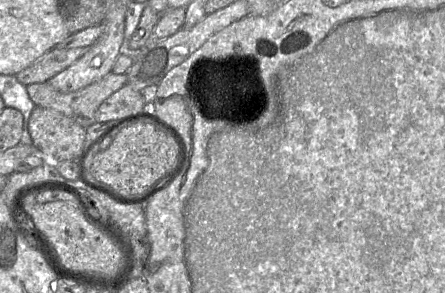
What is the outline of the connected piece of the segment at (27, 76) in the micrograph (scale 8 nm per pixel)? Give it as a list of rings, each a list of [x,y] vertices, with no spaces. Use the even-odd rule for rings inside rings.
[[[55,47],[31,66],[19,72],[16,77],[26,87],[34,83],[46,83],[80,59],[88,49],[84,47],[70,49]]]

